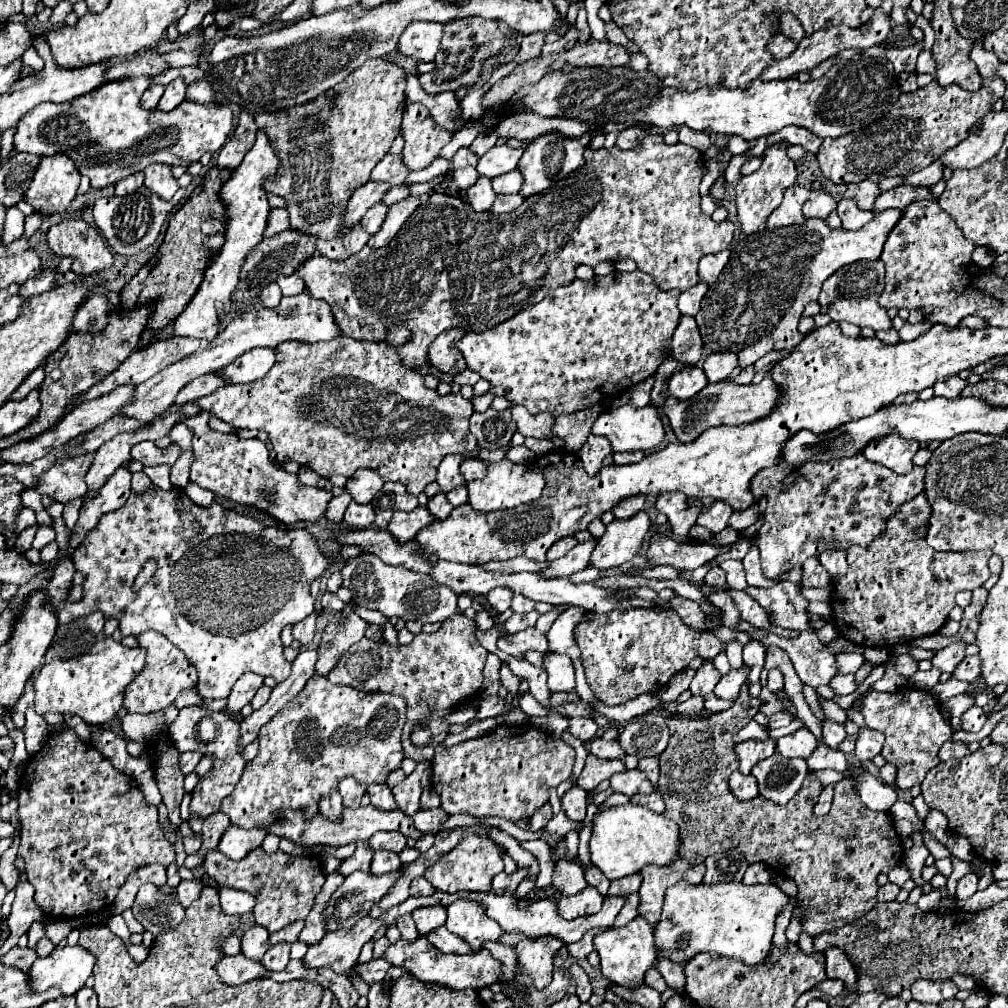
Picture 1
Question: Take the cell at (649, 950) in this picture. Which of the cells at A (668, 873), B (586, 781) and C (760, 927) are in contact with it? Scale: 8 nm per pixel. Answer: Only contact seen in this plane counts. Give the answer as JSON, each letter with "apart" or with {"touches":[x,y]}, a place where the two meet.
{"A":{"touches":[646,920]},"B":"apart","C":{"touches":[654,942]}}

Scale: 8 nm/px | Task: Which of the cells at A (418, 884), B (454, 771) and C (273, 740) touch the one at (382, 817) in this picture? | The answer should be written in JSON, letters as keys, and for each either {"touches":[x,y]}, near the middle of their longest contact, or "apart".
{"A":"apart","B":"apart","C":{"touches":[287,812]}}

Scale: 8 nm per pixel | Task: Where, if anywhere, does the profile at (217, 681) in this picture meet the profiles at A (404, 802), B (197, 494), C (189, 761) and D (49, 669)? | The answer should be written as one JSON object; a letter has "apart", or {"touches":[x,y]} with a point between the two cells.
{"A":"apart","B":{"touches":[195,502]},"C":"apart","D":{"touches":[85,617]}}

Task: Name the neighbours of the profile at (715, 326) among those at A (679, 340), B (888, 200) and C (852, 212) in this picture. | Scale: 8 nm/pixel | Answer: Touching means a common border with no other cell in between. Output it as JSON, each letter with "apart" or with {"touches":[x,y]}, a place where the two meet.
{"A":{"touches":[698,331]},"B":{"touches":[888,209]},"C":{"touches":[860,228]}}

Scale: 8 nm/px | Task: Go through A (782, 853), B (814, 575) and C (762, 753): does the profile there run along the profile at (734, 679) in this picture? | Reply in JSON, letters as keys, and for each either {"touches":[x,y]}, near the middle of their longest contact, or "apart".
{"A":{"touches":[739,691]},"B":"apart","C":"apart"}

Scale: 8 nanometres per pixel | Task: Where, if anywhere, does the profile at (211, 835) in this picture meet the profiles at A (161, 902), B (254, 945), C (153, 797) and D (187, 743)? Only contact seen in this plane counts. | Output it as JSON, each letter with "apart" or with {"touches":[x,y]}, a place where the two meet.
{"A":"apart","B":"apart","C":"apart","D":{"touches":[211,813]}}

